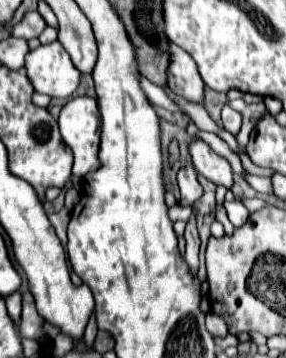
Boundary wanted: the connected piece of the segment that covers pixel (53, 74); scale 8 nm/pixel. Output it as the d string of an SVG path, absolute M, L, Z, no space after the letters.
M51 42L31 50L25 68L33 88L51 98L71 96L81 80L79 70L73 68L73 62L61 42Z

